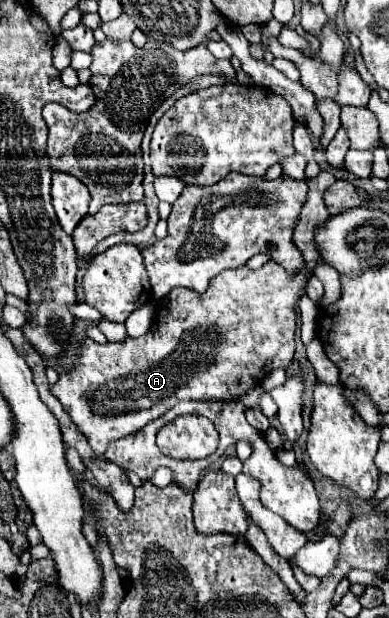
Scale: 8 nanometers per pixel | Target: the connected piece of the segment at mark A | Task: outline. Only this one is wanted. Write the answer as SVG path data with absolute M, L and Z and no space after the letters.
M322 170L316 178L306 180L310 192L308 192L306 204L304 204L300 216L298 216L298 222L296 222L294 234L292 234L294 244L296 244L296 248L302 252L302 260L304 260L304 268L302 268L300 272L288 274L278 262L266 262L266 264L264 264L262 268L258 268L258 270L250 270L248 266L242 266L242 268L236 268L236 270L226 270L226 272L214 276L214 278L210 280L210 284L208 284L208 290L202 292L202 294L200 294L200 292L194 292L194 290L190 290L190 288L174 288L174 290L164 298L164 302L158 302L154 324L152 324L152 328L150 328L144 336L140 336L140 338L128 338L128 340L124 340L124 342L108 342L108 344L98 344L98 342L86 338L86 340L82 342L78 366L76 366L70 374L62 374L60 380L50 388L50 392L62 402L64 410L70 414L70 418L72 418L72 422L78 426L78 430L82 430L84 434L98 434L98 432L94 432L94 430L106 430L106 428L108 428L108 430L112 430L112 436L116 436L116 440L118 440L118 438L124 438L124 436L128 436L128 434L138 432L138 428L142 428L142 426L148 424L150 420L154 420L154 418L158 418L158 416L164 416L164 414L166 414L170 408L174 408L178 402L184 402L184 400L238 400L246 390L258 386L258 382L260 382L268 372L272 372L274 368L288 368L288 364L290 364L290 360L292 360L292 356L294 356L296 306L298 306L300 298L306 294L306 284L308 284L310 276L314 274L314 266L316 266L316 262L318 262L318 252L314 252L314 228L316 228L318 224L322 224L322 220L326 220L326 216L330 216L330 212L328 212L328 208L326 208L326 204L324 204L324 192L326 192L326 188L330 188L334 182L336 182L334 174L330 174L330 172L326 172L326 170Z

